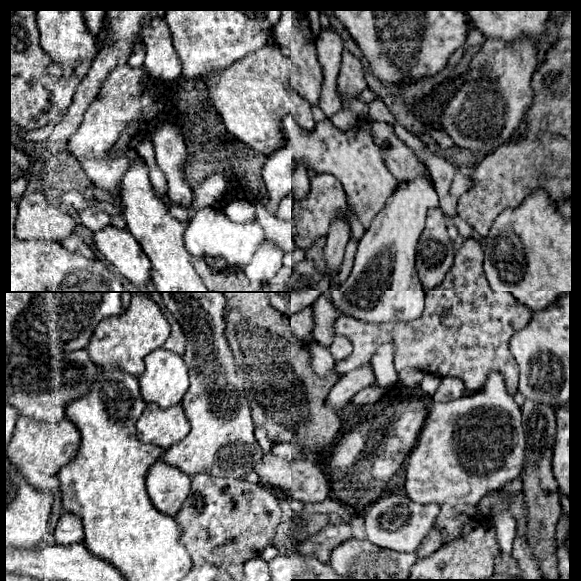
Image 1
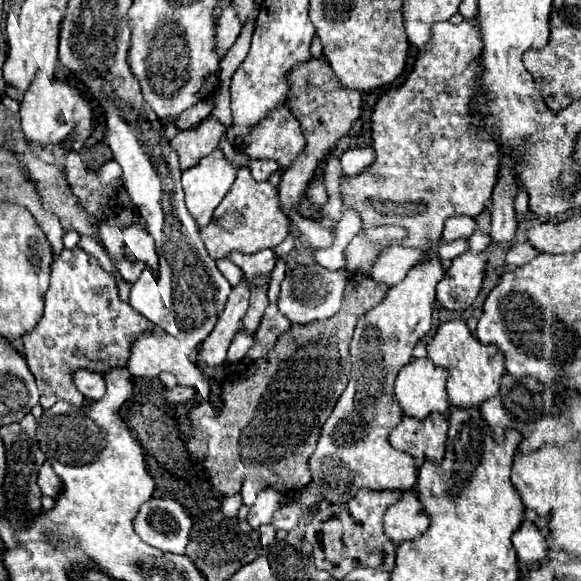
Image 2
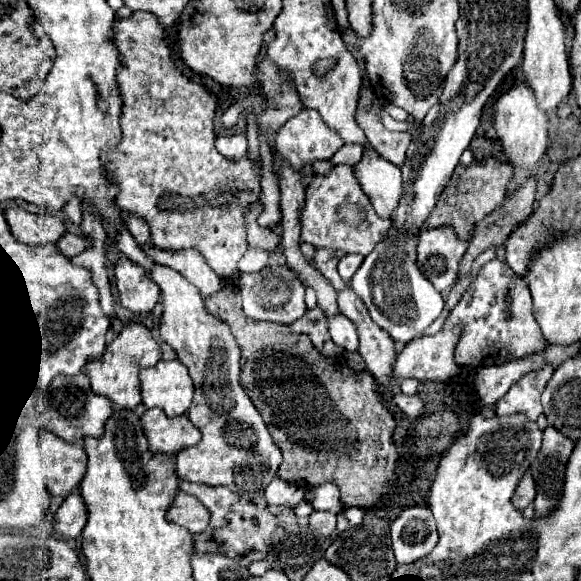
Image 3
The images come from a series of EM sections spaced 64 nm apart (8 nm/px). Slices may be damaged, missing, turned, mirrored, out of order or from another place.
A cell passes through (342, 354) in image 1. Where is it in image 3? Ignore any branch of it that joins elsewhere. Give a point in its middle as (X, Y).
(344, 333)

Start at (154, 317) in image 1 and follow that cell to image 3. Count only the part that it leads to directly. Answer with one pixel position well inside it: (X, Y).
(116, 375)

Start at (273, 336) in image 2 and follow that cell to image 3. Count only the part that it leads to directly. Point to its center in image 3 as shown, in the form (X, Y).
(314, 323)

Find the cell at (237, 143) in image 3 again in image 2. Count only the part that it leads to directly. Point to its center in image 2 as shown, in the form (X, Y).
(353, 161)

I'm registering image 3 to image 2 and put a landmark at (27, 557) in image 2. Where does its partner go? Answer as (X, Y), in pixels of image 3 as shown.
(542, 576)

